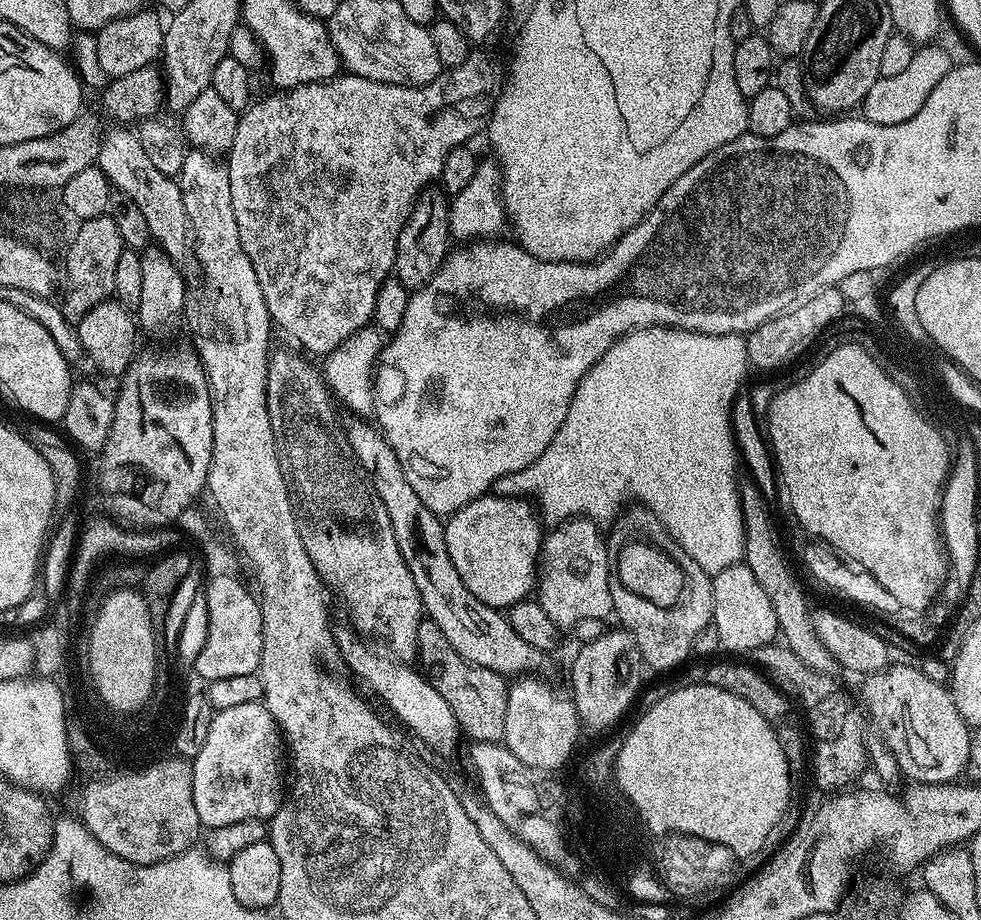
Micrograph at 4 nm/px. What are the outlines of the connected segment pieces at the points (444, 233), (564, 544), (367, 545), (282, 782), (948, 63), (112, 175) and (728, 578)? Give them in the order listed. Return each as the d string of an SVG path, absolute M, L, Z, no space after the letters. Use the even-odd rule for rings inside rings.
M429 186L425 188L414 202L414 206L398 234L394 276L410 292L426 286L426 282L430 282L430 278L434 278L437 270L444 265L444 257L450 251L449 203L449 197L439 187Z
M573 516L570 520L555 525L552 533L542 540L540 558L538 561L538 583L534 596L550 614L550 622L554 622L561 630L572 630L582 618L598 618L607 621L613 615L612 595L610 594L610 562L608 561L608 542L605 533L600 533L601 525L586 516Z
M292 348L271 349L268 357L266 406L270 414L270 426L274 430L278 462L284 480L288 483L288 494L292 498L292 508L296 512L296 523L300 526L304 549L317 572L330 585L331 591L333 588L340 595L352 619L351 627L360 634L373 632L378 639L388 643L387 651L397 660L411 661L416 655L418 626L426 616L418 586L414 586L414 578L402 558L402 550L398 550L394 526L390 526L386 506L382 506L382 498L378 498L378 490L374 490L368 471L362 462L358 462L354 450L350 450L344 424L336 417L337 401L324 383L321 369L317 365L315 368L307 355Z
M260 702L216 712L208 727L206 742L202 742L202 750L198 750L191 766L194 810L198 810L200 823L208 830L230 826L230 822L271 821L286 795L286 741L276 719Z
M933 42L927 46L917 47L914 58L910 58L910 63L898 74L893 74L891 78L881 76L870 86L870 94L866 94L862 105L863 119L874 122L878 126L894 126L898 122L906 122L926 106L926 98L934 91L934 86L950 74L954 67L954 59L944 48L939 48L939 43Z
M112 126L108 132L103 133L100 142L100 153L96 159L96 164L106 174L106 178L111 182L113 189L117 192L124 192L138 210L142 210L142 215L146 217L146 222L150 226L152 240L161 248L166 255L177 262L183 262L190 256L190 233L188 230L188 219L186 218L186 206L182 206L182 194L180 185L173 177L159 173L150 163L150 158L142 151L142 142L138 142L135 131L128 126Z
M741 562L734 566L726 566L726 570L712 576L711 627L718 630L720 647L725 653L750 654L754 649L773 643L777 639L774 606L770 606L766 590L762 590L758 578L754 578L754 570L750 570L747 564Z

